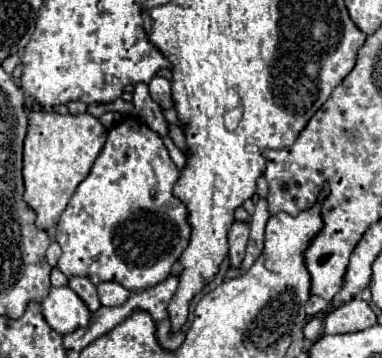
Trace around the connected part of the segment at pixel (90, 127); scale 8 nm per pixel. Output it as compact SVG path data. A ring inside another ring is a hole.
M49 111L29 113L29 129L23 151L23 179L25 179L25 201L37 211L37 227L49 229L57 225L63 209L67 207L75 187L89 175L93 161L97 159L107 129L97 117L89 113L81 115L57 115Z

